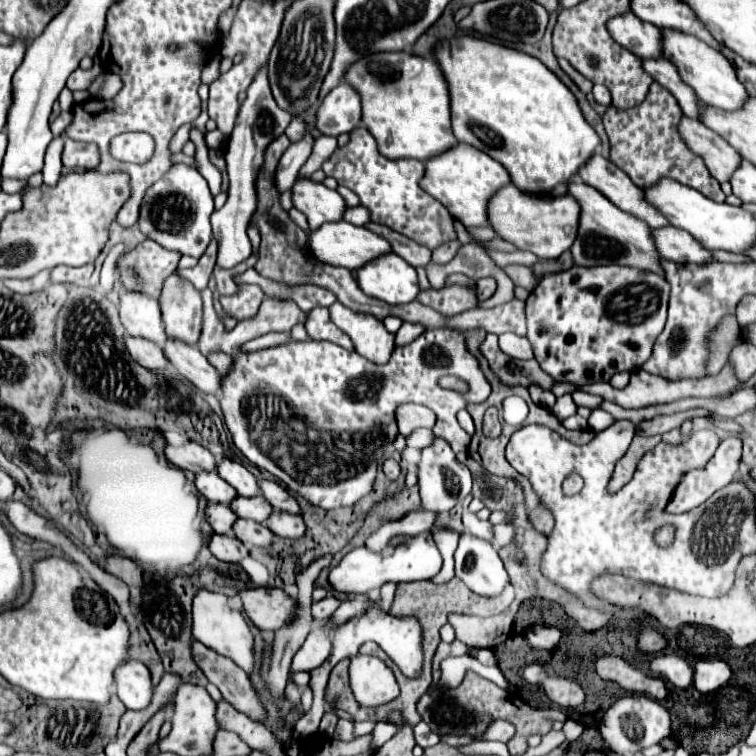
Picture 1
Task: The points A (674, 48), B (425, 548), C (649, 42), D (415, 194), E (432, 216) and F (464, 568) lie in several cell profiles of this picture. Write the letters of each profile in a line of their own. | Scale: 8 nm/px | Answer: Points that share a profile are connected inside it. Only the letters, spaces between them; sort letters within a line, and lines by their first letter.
A
B
C
D E
F

